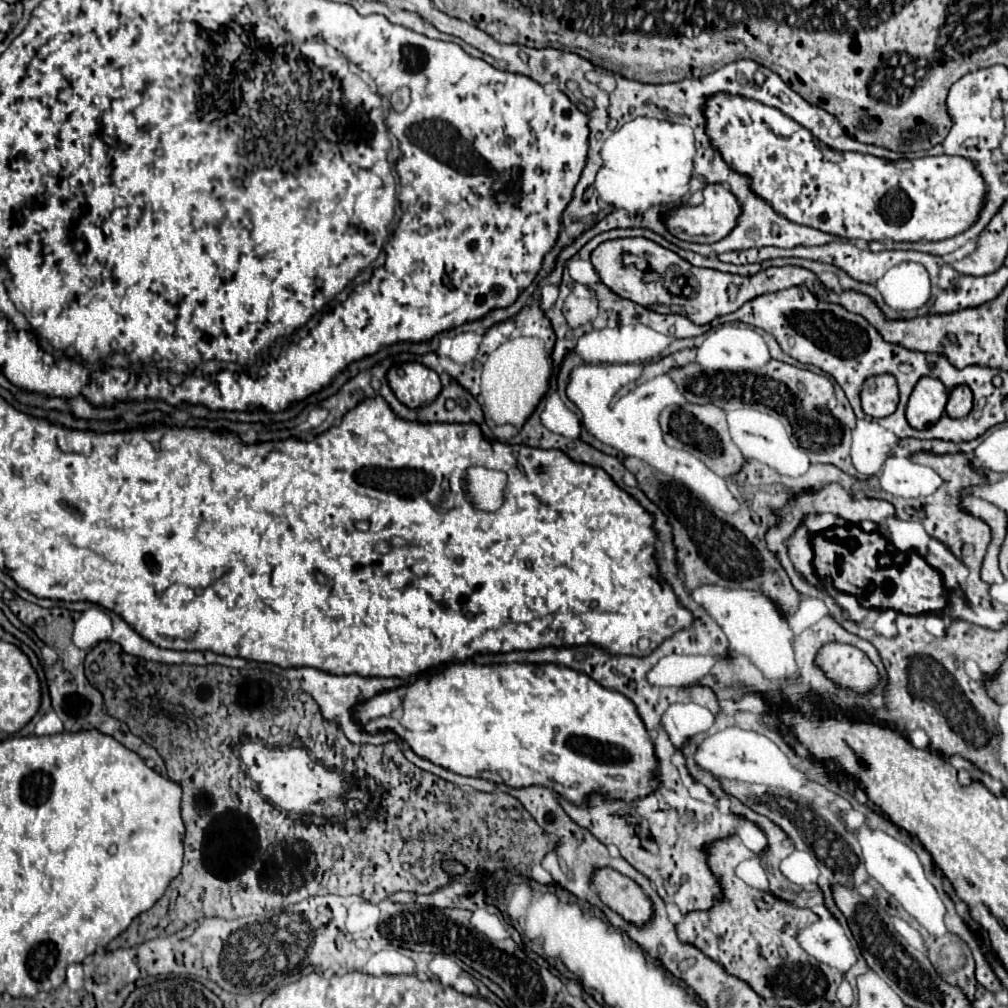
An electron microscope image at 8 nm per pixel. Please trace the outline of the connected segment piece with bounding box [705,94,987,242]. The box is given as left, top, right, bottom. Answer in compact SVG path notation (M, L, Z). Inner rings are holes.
M731 94L711 96L705 106L705 116L707 116L707 134L713 146L731 164L733 170L751 178L751 188L755 194L767 200L775 208L775 212L789 218L791 222L811 226L827 234L835 234L841 238L859 238L867 242L945 240L973 226L985 206L987 186L975 162L963 156L941 154L889 162L861 152L837 152L819 140L815 144L815 136L801 124L787 118L781 110ZM887 198L889 210L885 210L881 204Z

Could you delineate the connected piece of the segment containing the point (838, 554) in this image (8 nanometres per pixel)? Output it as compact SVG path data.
M833 526L813 536L813 548L815 548L813 564L815 564L817 574L821 578L829 576L833 580L833 586L839 592L853 594L859 600L859 604L865 608L881 608L881 610L891 608L903 614L935 614L935 612L943 612L945 606L949 604L949 592L943 586L941 572L931 568L925 562L925 558L919 556L917 550L901 552L879 532L865 534L859 526Z

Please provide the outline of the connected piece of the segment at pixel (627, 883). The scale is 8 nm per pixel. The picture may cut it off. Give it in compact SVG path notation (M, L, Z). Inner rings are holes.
M601 868L593 874L593 884L599 898L617 912L623 920L635 926L645 926L653 918L653 902L631 878L613 868Z

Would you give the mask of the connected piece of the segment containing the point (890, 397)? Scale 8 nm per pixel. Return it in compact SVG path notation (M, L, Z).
M879 374L865 380L861 390L861 406L867 416L885 418L895 412L897 404L899 404L899 390L891 374Z

